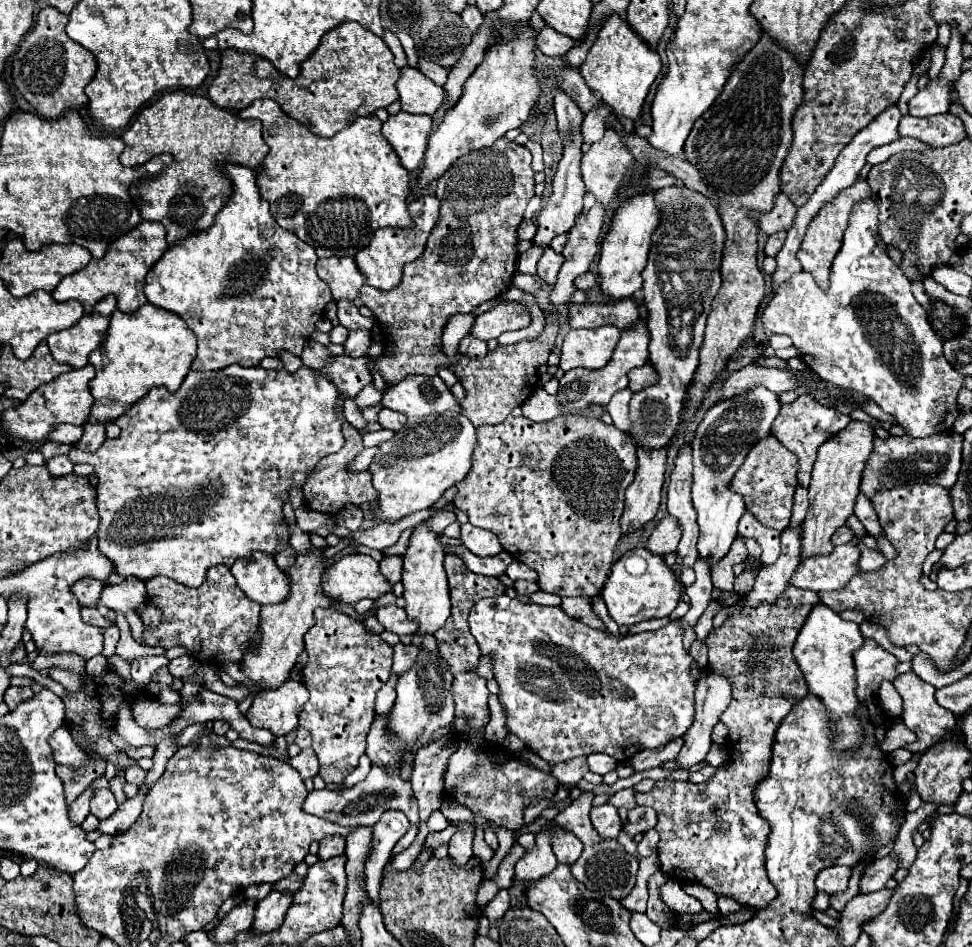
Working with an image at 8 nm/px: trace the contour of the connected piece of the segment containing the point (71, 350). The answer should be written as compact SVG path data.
M100 313L84 315L80 323L60 333L52 333L46 339L50 353L58 363L68 363L74 369L84 367L88 363L88 355L100 347L104 335L108 333L108 323L110 319Z

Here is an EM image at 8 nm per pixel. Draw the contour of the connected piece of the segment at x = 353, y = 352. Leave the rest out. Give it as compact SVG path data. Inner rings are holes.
M362 329L350 331L350 335L348 335L346 343L344 343L346 355L350 355L350 357L364 357L366 349L370 345L370 339L372 339L370 331L362 331Z

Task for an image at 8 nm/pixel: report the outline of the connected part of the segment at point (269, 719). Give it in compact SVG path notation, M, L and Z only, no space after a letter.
M290 679L278 689L268 689L256 695L246 717L254 727L264 727L280 737L298 727L298 713L306 701L306 685Z

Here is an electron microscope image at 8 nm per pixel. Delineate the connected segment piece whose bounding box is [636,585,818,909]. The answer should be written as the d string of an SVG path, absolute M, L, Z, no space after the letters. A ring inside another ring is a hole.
M788 585L788 589L784 589L782 595L784 597L780 597L780 601L774 601L772 605L758 605L756 609L744 605L736 609L736 613L732 613L732 617L728 617L728 621L724 621L722 627L712 629L706 637L708 669L712 673L724 673L724 677L732 681L732 701L728 709L720 715L720 721L728 727L728 751L736 751L736 757L728 757L716 769L716 773L700 785L689 781L662 779L656 783L656 789L648 793L636 793L638 805L648 805L658 813L656 831L660 833L660 869L670 879L678 883L704 883L716 889L718 893L724 893L754 909L766 907L776 897L776 889L770 885L770 879L764 869L764 851L768 843L770 825L764 817L760 817L756 809L754 789L768 775L774 735L780 727L780 721L790 713L796 701L808 695L808 685L804 685L804 675L796 665L792 645L810 609L818 603L818 593L798 589L792 585Z

